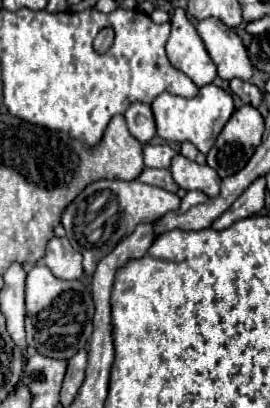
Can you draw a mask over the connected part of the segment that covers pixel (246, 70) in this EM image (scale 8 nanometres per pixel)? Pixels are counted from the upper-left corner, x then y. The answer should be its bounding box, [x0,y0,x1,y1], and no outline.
[196,18,252,80]

